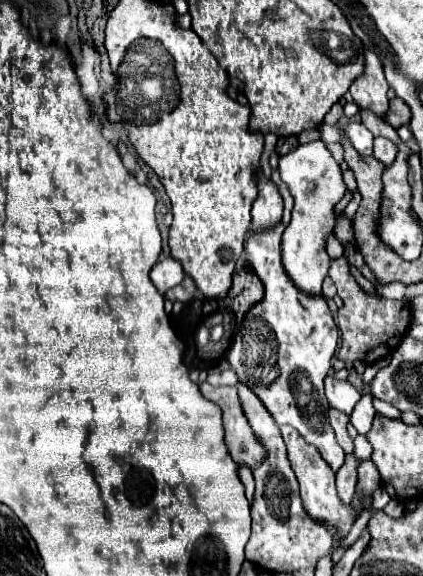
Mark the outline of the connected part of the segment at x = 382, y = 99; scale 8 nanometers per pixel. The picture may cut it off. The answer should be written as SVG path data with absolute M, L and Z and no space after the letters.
M370 49L364 51L364 59L364 73L354 79L350 93L358 107L370 109L376 115L384 115L388 107L388 83L384 79L382 63L378 61L376 53L370 53Z

